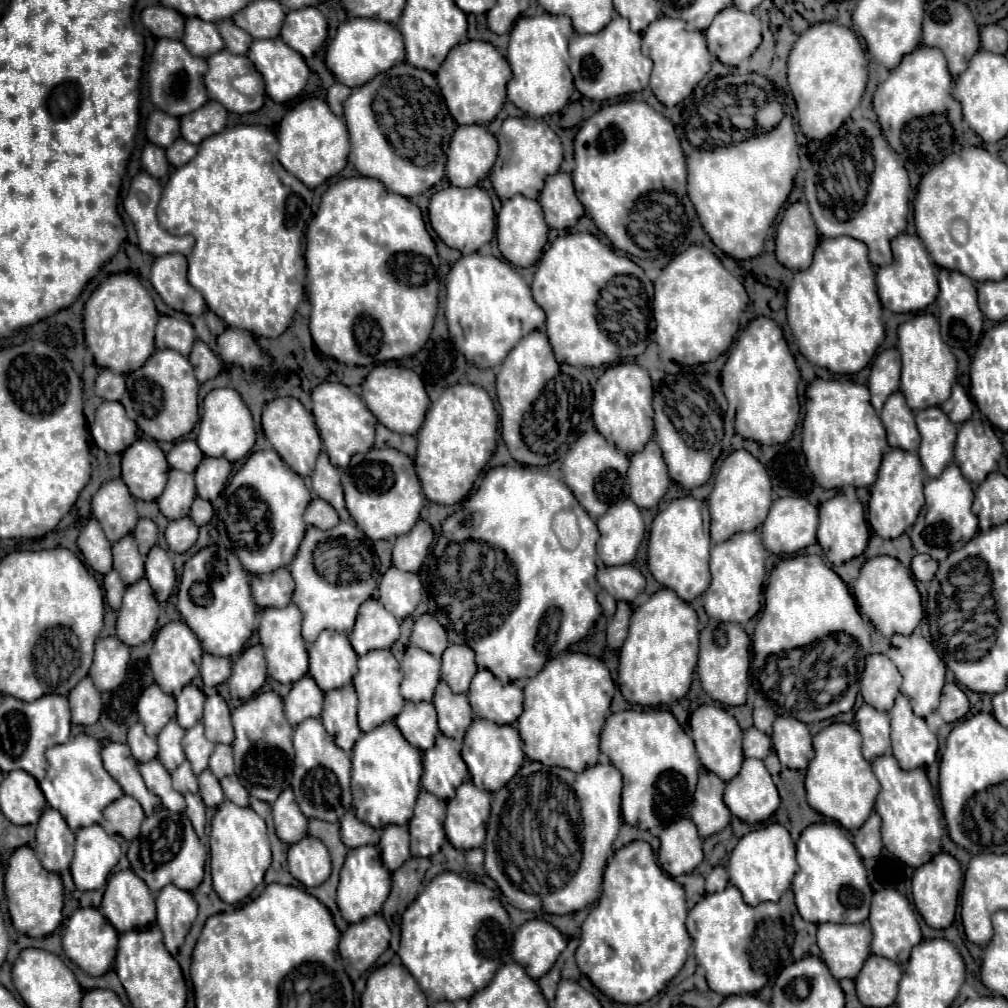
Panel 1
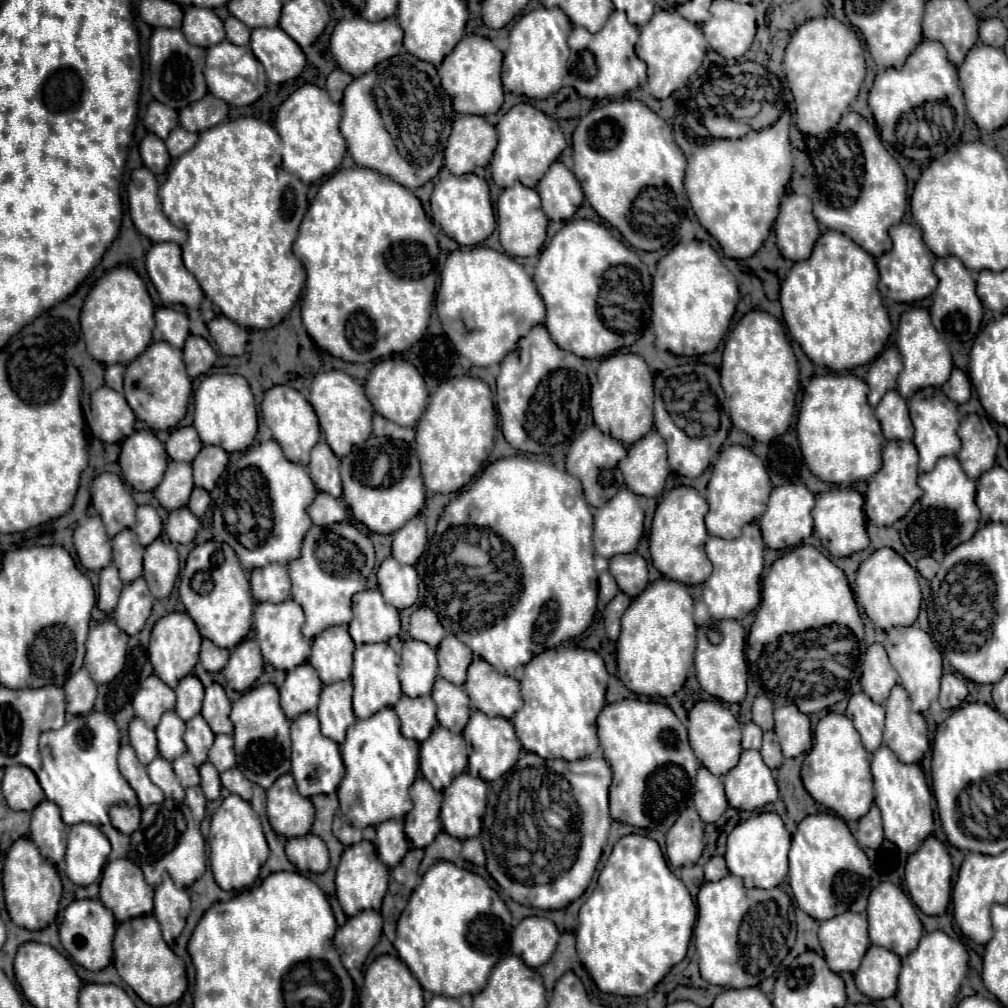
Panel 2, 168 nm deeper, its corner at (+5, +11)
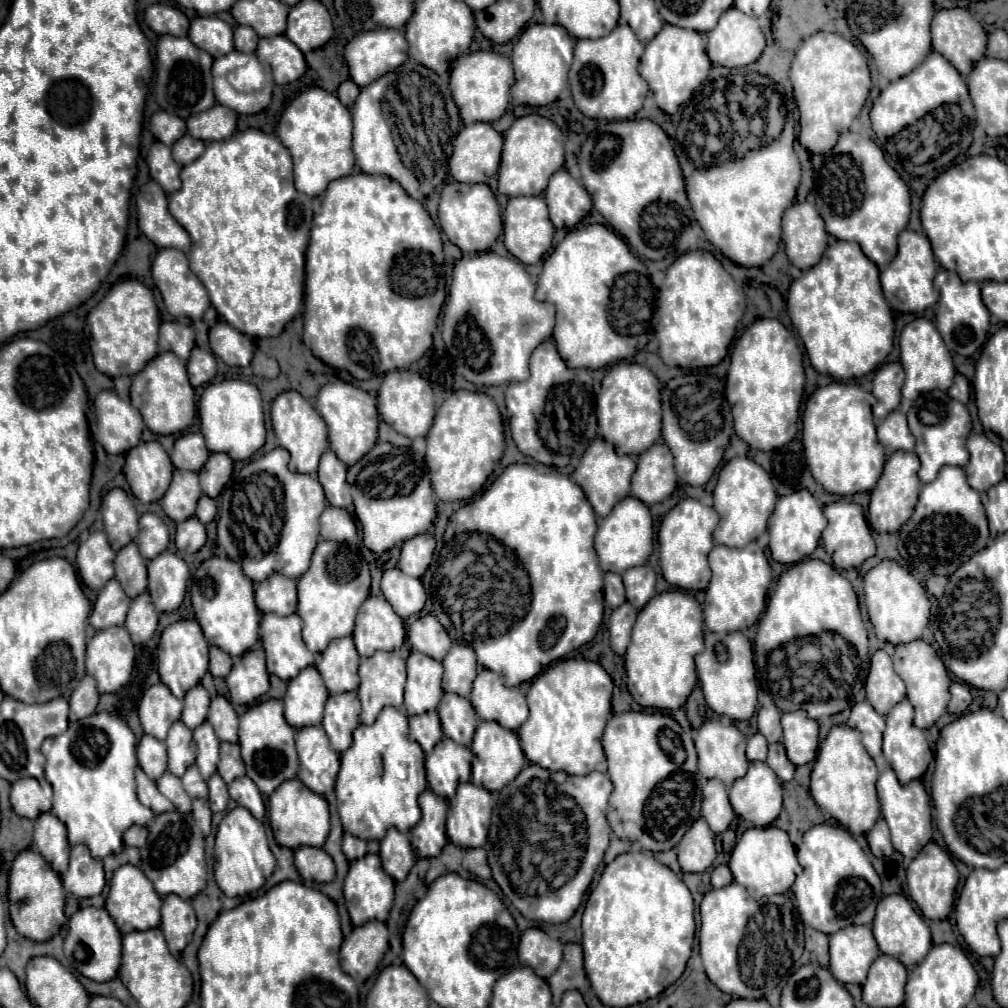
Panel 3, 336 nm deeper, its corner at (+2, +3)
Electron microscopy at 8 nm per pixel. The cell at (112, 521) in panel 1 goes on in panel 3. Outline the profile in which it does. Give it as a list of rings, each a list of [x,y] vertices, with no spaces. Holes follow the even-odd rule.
[[[112,489],[102,499],[104,531],[114,551],[132,543],[138,537],[138,513],[134,503],[122,489]]]

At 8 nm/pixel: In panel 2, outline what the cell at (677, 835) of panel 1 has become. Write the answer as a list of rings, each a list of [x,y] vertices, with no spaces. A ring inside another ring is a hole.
[[[693,807],[685,809],[665,835],[667,857],[673,867],[693,865],[703,851],[703,823]]]

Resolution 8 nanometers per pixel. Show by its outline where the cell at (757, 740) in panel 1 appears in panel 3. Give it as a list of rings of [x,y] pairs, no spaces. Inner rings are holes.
[[[756,733],[748,739],[748,751],[746,751],[750,761],[764,761],[768,755],[768,743],[762,733]]]

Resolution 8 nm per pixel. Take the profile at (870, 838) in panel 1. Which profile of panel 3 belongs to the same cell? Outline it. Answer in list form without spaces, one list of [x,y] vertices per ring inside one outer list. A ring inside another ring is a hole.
[[[878,819],[878,823],[872,827],[866,839],[868,839],[870,851],[876,857],[890,857],[894,853],[894,847],[890,841],[890,829],[888,829],[888,823],[884,823],[884,819]]]

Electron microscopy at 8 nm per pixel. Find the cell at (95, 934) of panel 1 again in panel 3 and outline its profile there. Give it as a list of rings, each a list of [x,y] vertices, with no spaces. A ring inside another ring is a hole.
[[[96,907],[80,909],[68,921],[64,955],[80,975],[100,983],[110,981],[118,975],[118,967],[122,959],[122,935],[116,923],[112,923],[112,917],[104,909],[96,909]]]

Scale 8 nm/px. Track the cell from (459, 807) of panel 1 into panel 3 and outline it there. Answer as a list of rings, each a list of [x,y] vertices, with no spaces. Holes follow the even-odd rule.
[[[462,783],[456,795],[450,799],[446,833],[448,839],[458,847],[482,847],[488,837],[492,795],[484,787]]]

